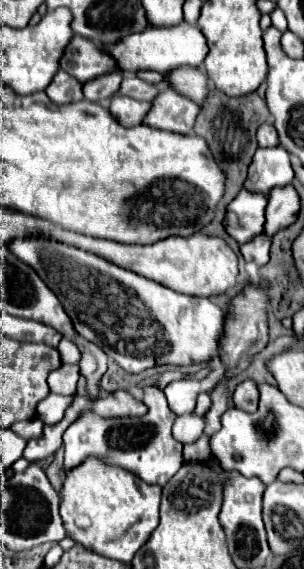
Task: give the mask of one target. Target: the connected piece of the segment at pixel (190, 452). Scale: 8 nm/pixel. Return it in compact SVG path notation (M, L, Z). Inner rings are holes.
M200 436L196 442L184 446L184 460L204 460L210 454L210 436Z

